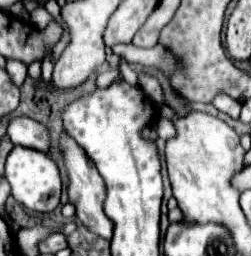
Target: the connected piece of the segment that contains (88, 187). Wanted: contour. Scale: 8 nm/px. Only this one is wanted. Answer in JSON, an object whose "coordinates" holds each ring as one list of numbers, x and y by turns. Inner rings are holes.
{"coordinates":[[66,133,62,135,62,151,66,157,66,169,68,169,68,177,70,177,70,185,68,185,68,195,70,201,76,203,76,217,88,227,88,231,100,235,102,239,112,239,112,221,106,217,104,213,104,179,100,177,100,173,96,173,96,167,88,161,88,155,80,149,80,145,76,145,76,141,72,137,68,137]]}

